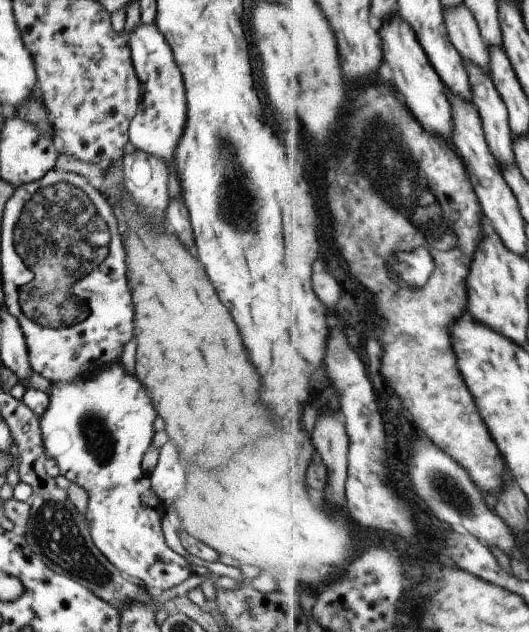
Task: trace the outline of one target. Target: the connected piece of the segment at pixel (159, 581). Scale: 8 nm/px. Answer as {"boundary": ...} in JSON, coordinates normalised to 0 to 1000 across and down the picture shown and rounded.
{"boundary":[[[212,571],[210,578],[200,578],[187,589],[174,590],[172,595],[159,597],[157,603],[136,603],[121,604],[110,603],[104,606],[95,606],[95,616],[89,619],[91,639],[83,647],[83,652],[74,661],[74,682],[79,695],[79,706],[87,720],[87,726],[98,726],[112,741],[112,750],[121,752],[132,764],[147,767],[163,777],[166,785],[163,807],[159,810],[161,826],[168,835],[168,847],[174,858],[181,862],[181,867],[238,913],[250,918],[257,916],[268,919],[272,930],[291,935],[295,938],[314,934],[314,930],[325,930],[340,921],[348,921],[355,911],[361,910],[361,903],[355,900],[357,892],[352,886],[338,877],[333,877],[327,870],[318,867],[312,859],[306,837],[304,837],[304,820],[299,813],[299,794],[301,788],[285,777],[282,755],[276,747],[268,745],[265,739],[265,726],[268,718],[276,715],[284,699],[287,696],[287,668],[295,661],[291,655],[291,646],[287,646],[287,638],[278,617],[261,604],[261,600],[253,592],[240,590],[234,587],[227,573]]]}

